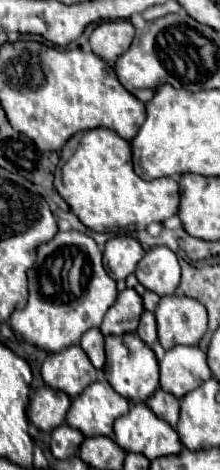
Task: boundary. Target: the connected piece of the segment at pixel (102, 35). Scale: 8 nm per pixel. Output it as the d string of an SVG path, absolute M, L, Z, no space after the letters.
M130 20L102 22L90 34L90 48L102 60L114 62L130 48L132 38L134 38L134 26L130 24Z

